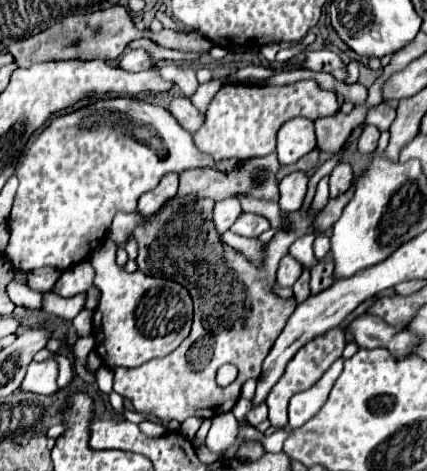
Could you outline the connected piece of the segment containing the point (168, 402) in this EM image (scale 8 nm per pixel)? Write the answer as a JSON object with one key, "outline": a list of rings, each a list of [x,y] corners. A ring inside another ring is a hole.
{"outline":[[[353,187],[343,197],[329,199],[317,219],[311,219],[309,211],[281,213],[292,228],[275,232],[266,244],[265,261],[260,267],[253,267],[238,251],[221,243],[221,235],[213,225],[213,199],[199,199],[195,195],[173,197],[153,217],[143,217],[133,231],[139,245],[137,265],[145,275],[177,281],[189,291],[195,305],[193,329],[167,357],[147,361],[135,369],[115,369],[113,391],[129,399],[135,411],[149,413],[165,423],[183,423],[187,417],[211,419],[231,411],[239,399],[243,383],[247,379],[259,379],[263,359],[297,307],[295,297],[281,299],[271,293],[279,262],[289,253],[289,247],[297,237],[329,229],[341,217],[351,195]],[[225,363],[235,365],[239,375],[231,385],[219,387],[215,383],[215,373]]]}

